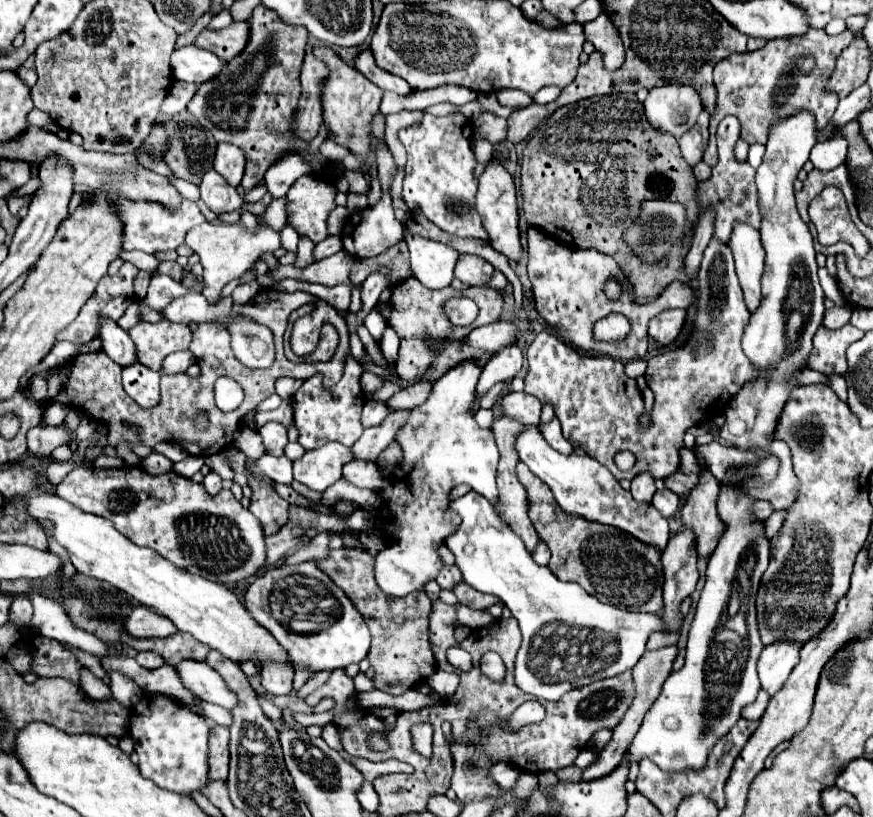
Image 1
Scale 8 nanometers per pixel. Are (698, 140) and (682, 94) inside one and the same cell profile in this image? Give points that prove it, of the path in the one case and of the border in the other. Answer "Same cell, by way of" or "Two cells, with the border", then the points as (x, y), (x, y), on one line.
Two cells, with the border (678, 140), (695, 126), (695, 123), (697, 123), (699, 115), (702, 113), (702, 110), (705, 109)

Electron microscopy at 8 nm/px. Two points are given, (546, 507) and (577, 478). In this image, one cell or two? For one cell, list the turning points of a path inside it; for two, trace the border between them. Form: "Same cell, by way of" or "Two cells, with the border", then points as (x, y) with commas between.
Two cells, with the border (538, 478), (538, 480), (543, 481), (543, 483), (549, 486), (550, 492), (553, 492), (554, 500), (557, 500), (559, 507), (563, 511), (578, 516)

